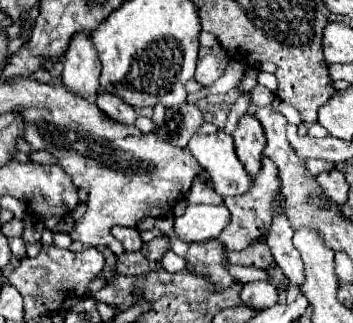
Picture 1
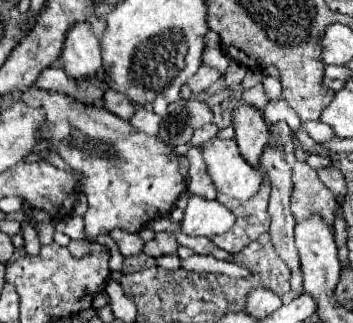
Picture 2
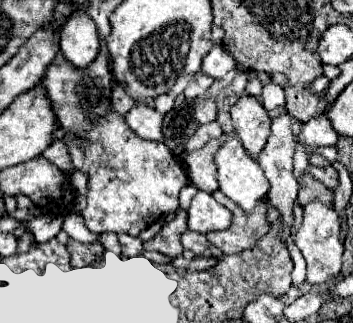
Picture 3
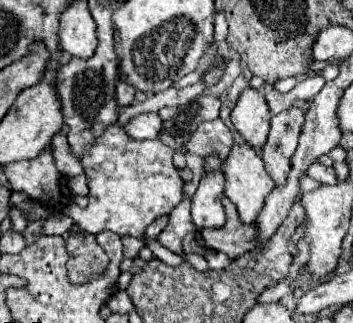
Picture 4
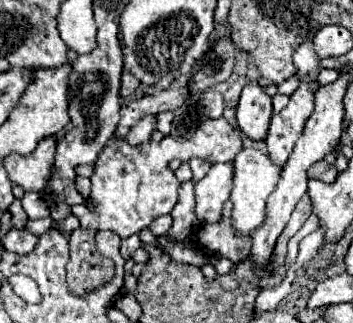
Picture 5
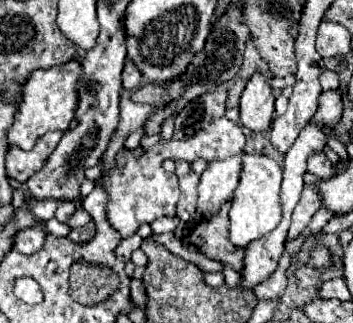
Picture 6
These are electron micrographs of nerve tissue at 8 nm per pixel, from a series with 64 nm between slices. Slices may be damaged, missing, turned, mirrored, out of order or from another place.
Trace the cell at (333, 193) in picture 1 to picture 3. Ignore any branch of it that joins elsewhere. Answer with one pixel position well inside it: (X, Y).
(328, 176)

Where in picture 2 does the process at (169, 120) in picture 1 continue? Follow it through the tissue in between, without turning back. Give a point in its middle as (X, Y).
(185, 117)

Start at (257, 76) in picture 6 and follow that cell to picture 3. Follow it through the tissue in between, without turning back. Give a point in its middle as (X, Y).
(251, 121)

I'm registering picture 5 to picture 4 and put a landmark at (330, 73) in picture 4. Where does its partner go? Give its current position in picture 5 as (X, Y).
(330, 73)

